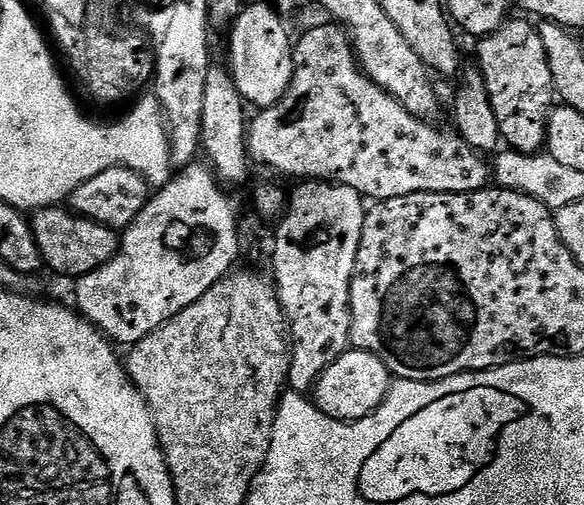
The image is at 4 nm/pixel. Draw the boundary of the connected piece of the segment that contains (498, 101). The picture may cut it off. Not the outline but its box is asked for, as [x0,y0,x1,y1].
[475,19,555,154]

